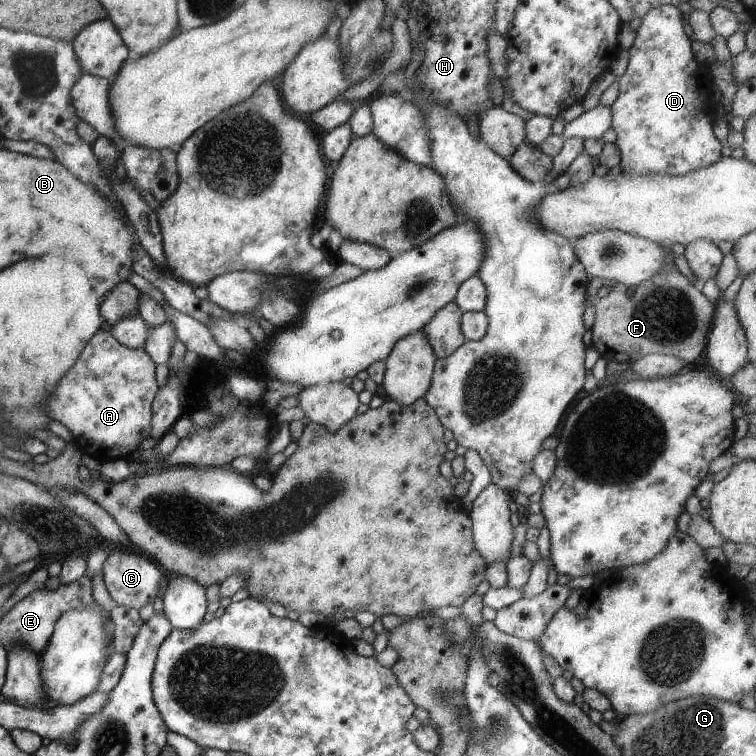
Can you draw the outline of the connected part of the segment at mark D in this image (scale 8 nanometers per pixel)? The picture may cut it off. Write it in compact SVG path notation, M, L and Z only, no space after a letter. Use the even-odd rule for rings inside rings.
M661 5L651 8L645 16L641 19L641 23L635 32L635 38L628 48L628 62L626 64L625 72L616 79L618 83L618 95L615 98L613 104L610 104L611 108L611 128L615 131L616 140L614 142L619 150L619 168L620 172L625 174L667 174L667 176L679 176L681 174L687 174L693 170L699 170L699 168L709 166L714 162L717 162L721 158L721 144L719 140L715 138L711 131L712 123L717 110L719 102L713 98L714 84L712 81L712 74L710 68L699 60L695 60L695 54L691 50L691 41L689 40L688 29L686 28L684 16L676 6L673 5Z

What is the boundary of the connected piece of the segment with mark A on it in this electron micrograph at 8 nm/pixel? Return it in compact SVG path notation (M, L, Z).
M99 329L79 352L75 364L63 374L63 378L39 406L43 406L43 414L47 414L47 418L61 422L69 430L80 454L87 454L99 462L125 459L139 450L141 442L151 434L151 401L157 392L154 369L154 362L142 348L129 350L121 346L109 331Z

